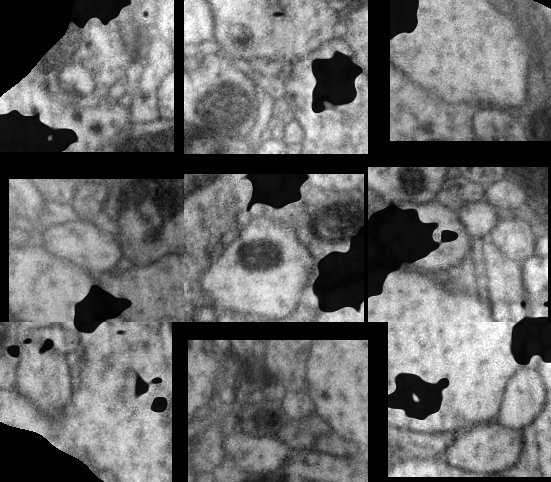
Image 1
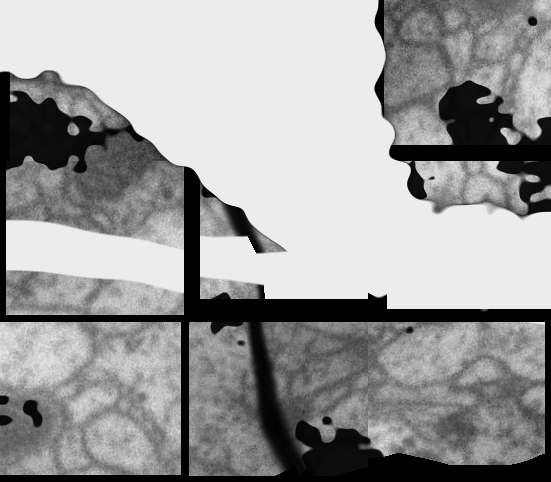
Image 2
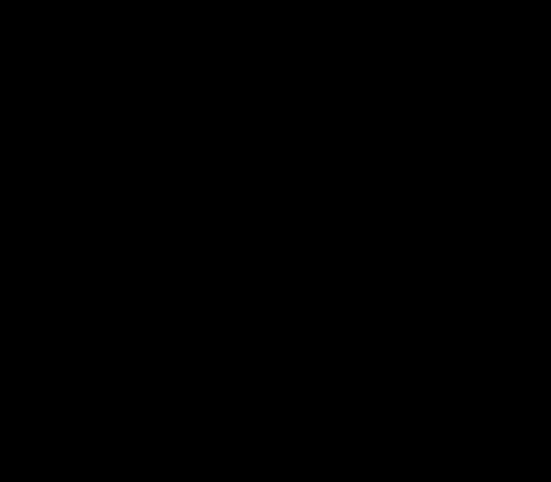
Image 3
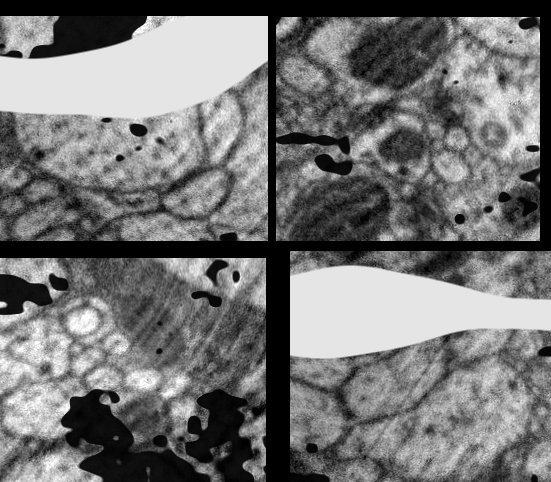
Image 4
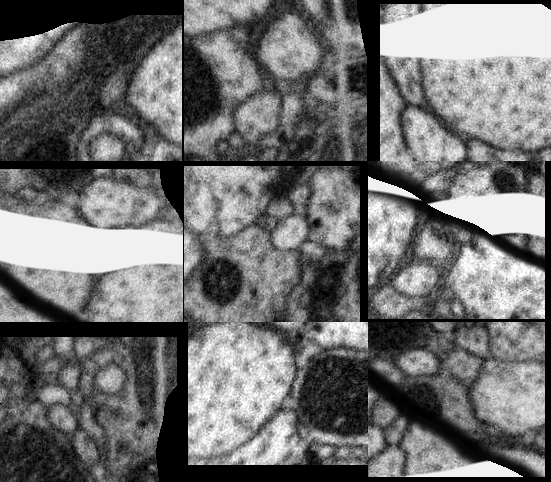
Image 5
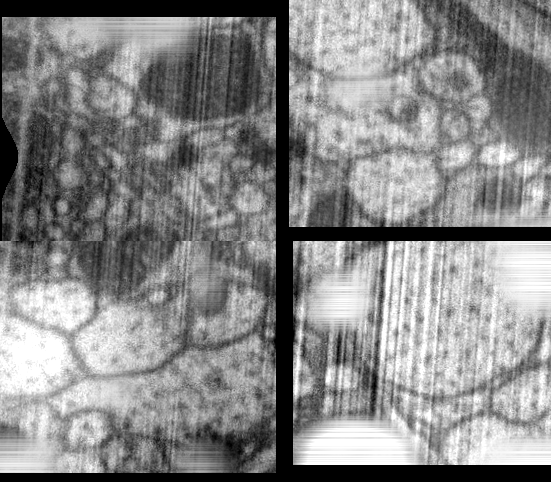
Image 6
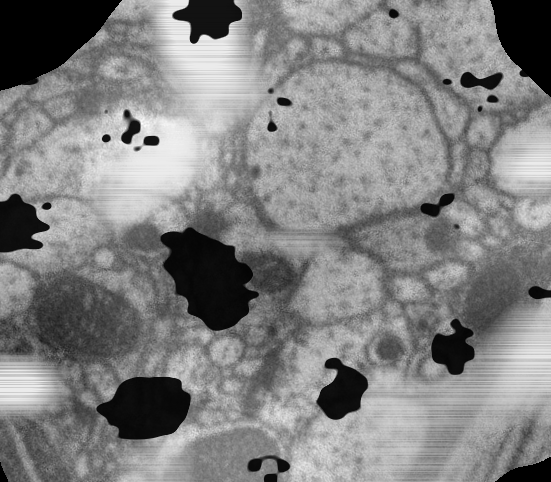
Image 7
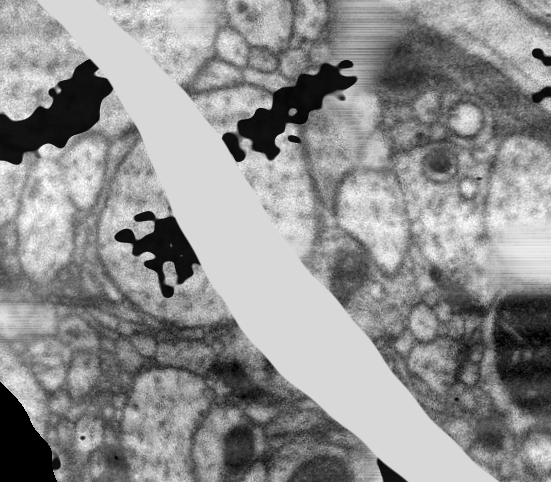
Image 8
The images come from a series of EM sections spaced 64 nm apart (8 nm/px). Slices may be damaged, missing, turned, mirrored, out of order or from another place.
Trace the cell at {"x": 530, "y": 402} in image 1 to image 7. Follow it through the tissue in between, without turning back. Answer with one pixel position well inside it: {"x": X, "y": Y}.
{"x": 453, "y": 115}

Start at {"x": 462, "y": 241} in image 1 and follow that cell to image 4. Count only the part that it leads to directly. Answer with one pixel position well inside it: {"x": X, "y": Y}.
{"x": 44, "y": 410}

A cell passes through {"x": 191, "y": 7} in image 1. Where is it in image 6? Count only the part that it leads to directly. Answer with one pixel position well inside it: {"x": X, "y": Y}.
{"x": 108, "y": 98}

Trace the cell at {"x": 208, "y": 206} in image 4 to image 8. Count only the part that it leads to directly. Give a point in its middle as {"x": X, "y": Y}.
{"x": 84, "y": 168}

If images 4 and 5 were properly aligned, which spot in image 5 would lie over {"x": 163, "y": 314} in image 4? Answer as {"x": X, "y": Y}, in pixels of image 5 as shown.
{"x": 25, "y": 150}

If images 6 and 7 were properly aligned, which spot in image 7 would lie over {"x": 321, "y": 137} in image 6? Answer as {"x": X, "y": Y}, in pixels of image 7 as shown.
{"x": 295, "y": 353}

